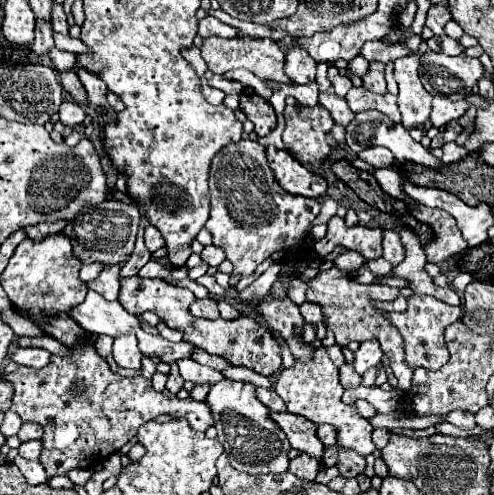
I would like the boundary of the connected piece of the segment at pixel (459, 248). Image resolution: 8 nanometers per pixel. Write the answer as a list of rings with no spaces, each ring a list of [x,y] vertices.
[[[404,193],[404,201],[406,201],[406,209],[410,209],[410,213],[418,217],[418,221],[434,229],[434,241],[430,241],[430,245],[424,247],[428,263],[444,263],[452,257],[466,253],[468,243],[456,229],[456,221],[454,217],[450,217],[450,213],[442,209],[426,209],[424,205],[418,205],[418,201],[414,201],[412,197],[406,197],[406,193]]]

